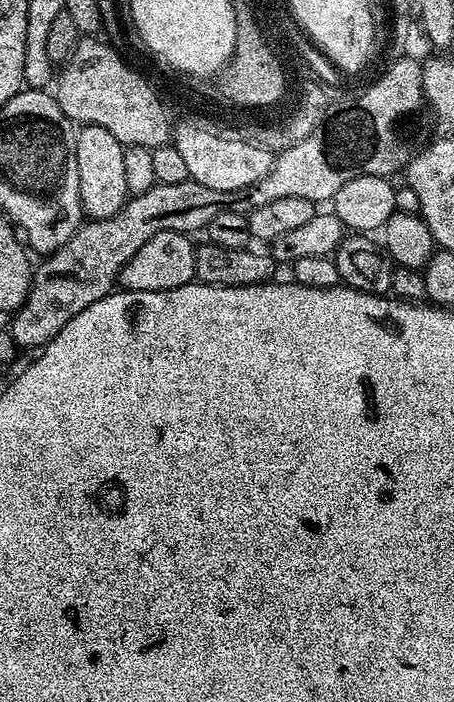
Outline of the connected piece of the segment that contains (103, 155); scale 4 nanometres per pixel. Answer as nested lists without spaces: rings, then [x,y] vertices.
[[[83,125],[76,133],[76,157],[78,158],[78,190],[82,198],[84,215],[88,220],[110,218],[122,210],[130,193],[126,184],[126,165],[123,164],[125,145],[102,130],[102,126]]]

